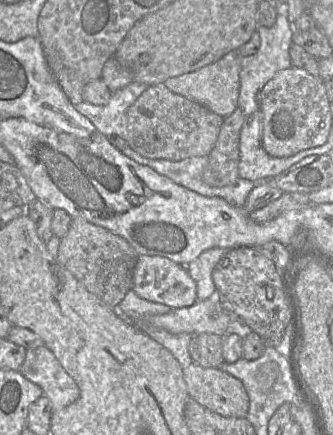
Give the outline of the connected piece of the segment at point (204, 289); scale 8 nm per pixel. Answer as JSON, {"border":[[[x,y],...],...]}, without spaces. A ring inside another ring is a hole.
{"border":[[[221,247],[207,249],[186,265],[190,276],[196,283],[198,301],[204,301],[217,295],[212,273],[227,251]]]}

